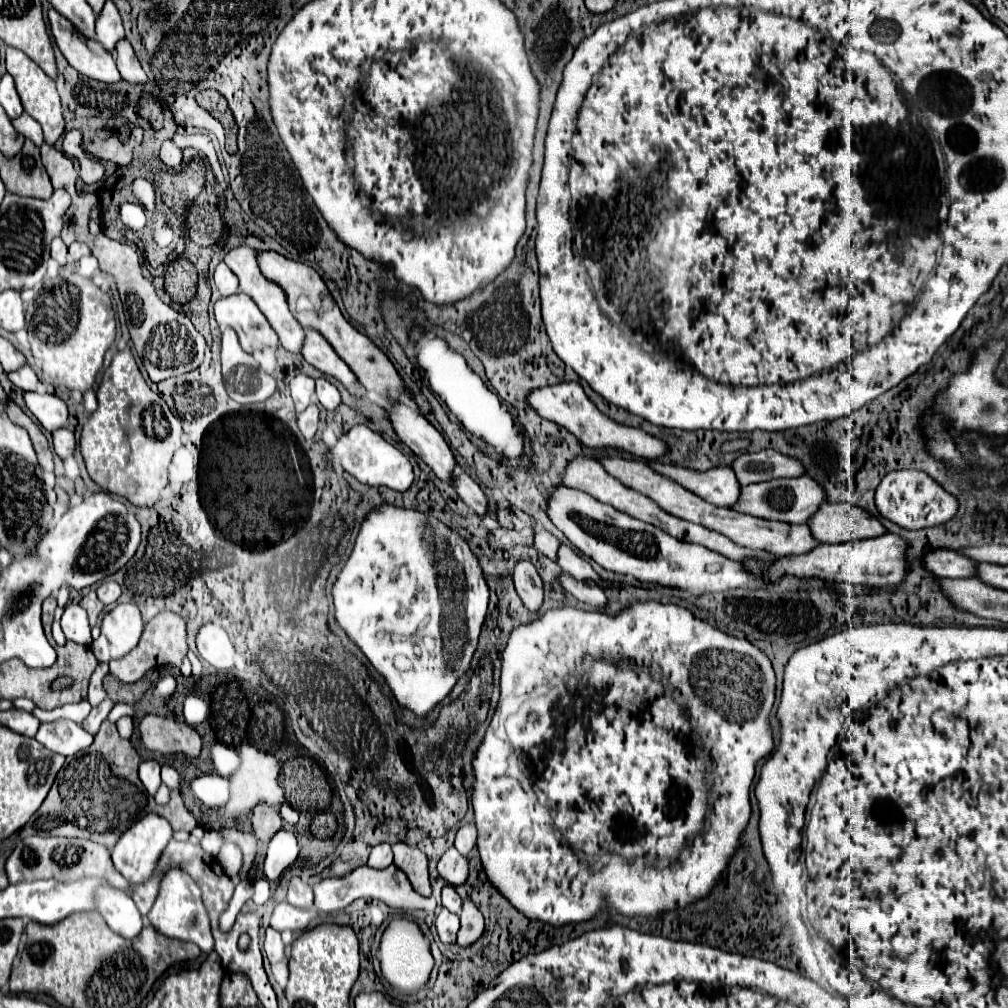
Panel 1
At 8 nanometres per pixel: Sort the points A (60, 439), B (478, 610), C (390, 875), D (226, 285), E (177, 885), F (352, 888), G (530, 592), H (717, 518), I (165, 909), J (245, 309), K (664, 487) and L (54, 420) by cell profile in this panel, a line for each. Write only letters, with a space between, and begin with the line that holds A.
A
B
C F
D
E I
G
H K
J
L

